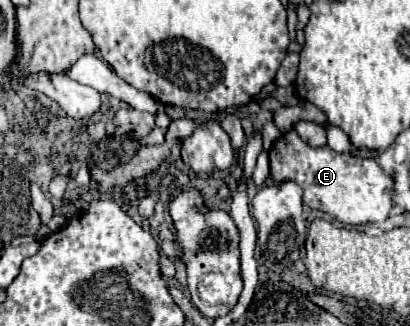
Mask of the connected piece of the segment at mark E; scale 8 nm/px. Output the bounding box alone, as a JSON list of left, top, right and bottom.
[269,129,393,225]

